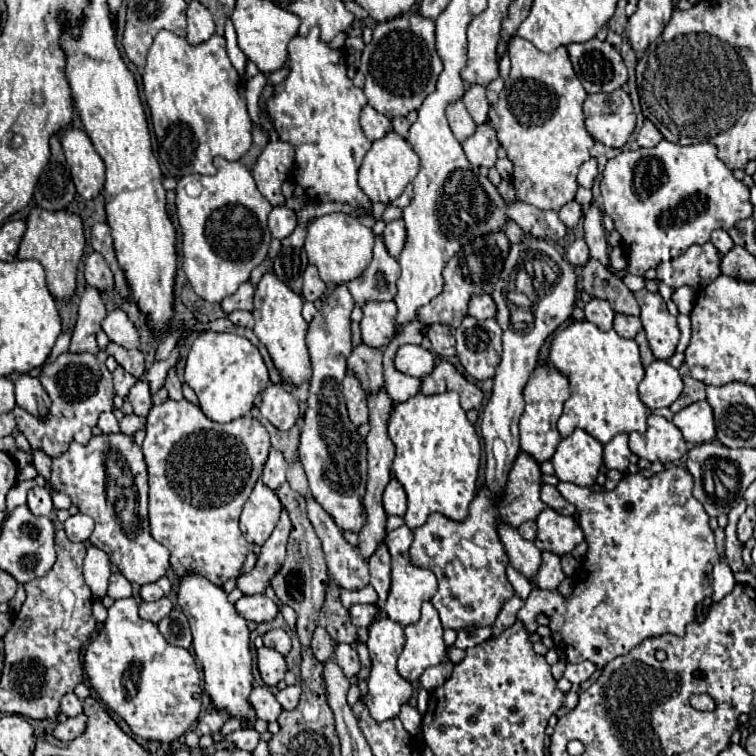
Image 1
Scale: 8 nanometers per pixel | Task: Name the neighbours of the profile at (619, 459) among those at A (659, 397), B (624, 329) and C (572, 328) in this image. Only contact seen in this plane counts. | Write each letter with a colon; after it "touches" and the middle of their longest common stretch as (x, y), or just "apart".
A: apart
B: apart
C: touches (616, 435)

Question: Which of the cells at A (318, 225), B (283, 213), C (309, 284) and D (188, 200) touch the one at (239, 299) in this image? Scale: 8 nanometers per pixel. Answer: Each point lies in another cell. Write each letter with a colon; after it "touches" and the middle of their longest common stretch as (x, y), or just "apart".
A: apart
B: apart
C: apart
D: touches (235, 291)

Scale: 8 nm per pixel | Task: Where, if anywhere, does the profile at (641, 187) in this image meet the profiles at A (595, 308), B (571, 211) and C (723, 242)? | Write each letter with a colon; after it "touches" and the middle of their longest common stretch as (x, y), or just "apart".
A: apart
B: apart
C: touches (716, 229)

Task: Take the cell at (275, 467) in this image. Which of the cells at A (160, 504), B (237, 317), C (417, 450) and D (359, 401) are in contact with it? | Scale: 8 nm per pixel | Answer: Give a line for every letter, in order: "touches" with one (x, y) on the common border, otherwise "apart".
A: touches (264, 463)
B: apart
C: apart
D: apart

